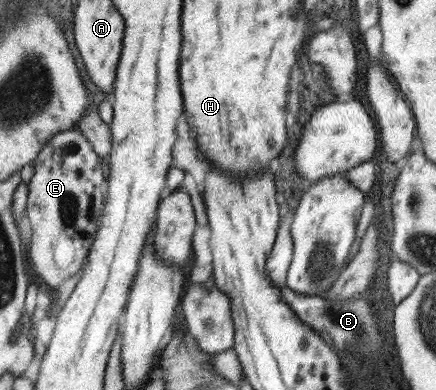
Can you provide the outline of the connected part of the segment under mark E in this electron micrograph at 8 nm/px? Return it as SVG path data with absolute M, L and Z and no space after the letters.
M69 129L54 134L35 155L32 161L33 174L26 183L28 190L26 196L26 209L24 218L27 218L31 241L26 249L29 262L33 265L33 273L37 275L45 285L56 288L61 282L71 278L85 265L87 252L102 215L104 205L105 164L91 148L90 142L80 132Z

